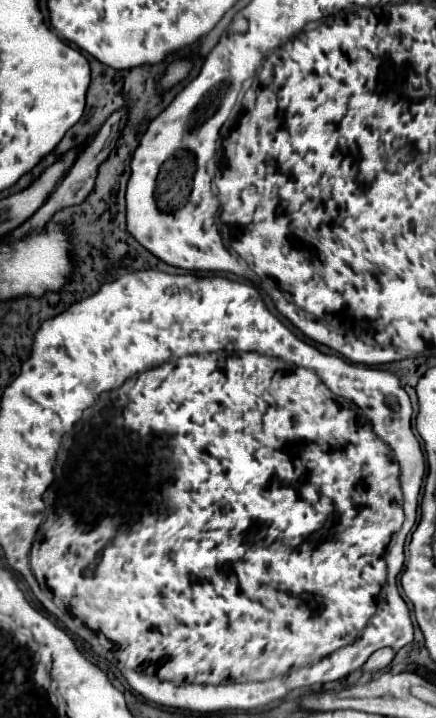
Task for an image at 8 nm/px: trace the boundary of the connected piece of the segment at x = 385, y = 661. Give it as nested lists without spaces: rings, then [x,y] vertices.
[[[378,649],[376,653],[372,653],[372,657],[368,659],[368,665],[364,665],[362,671],[376,671],[376,669],[384,669],[390,665],[390,661],[394,659],[394,651],[392,649]]]

